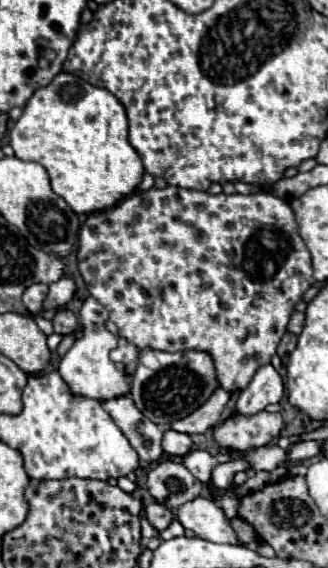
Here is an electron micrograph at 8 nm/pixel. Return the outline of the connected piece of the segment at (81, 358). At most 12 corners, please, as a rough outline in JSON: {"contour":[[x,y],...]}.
{"contour":[[88,298],[82,338],[60,376],[72,394],[96,402],[128,396],[130,374],[110,358],[118,336],[106,308]]}

